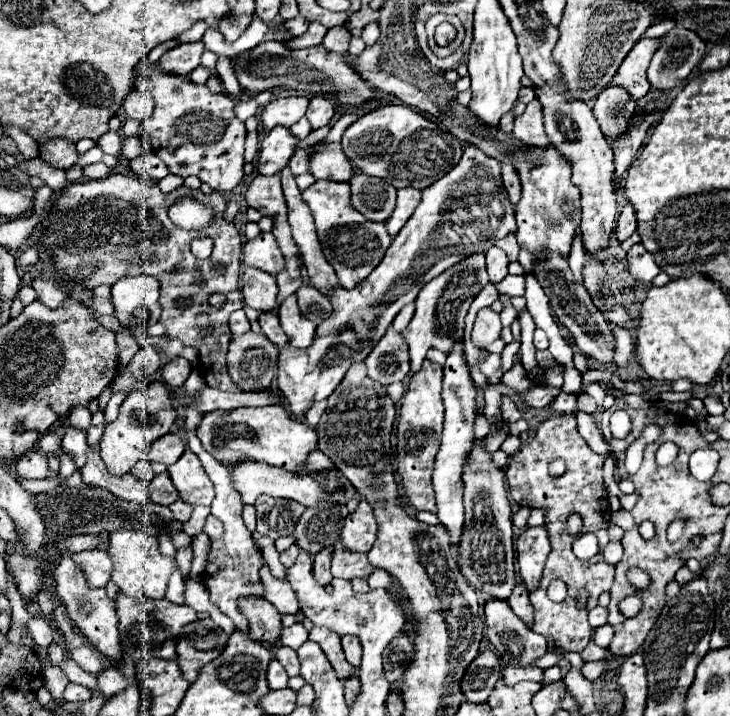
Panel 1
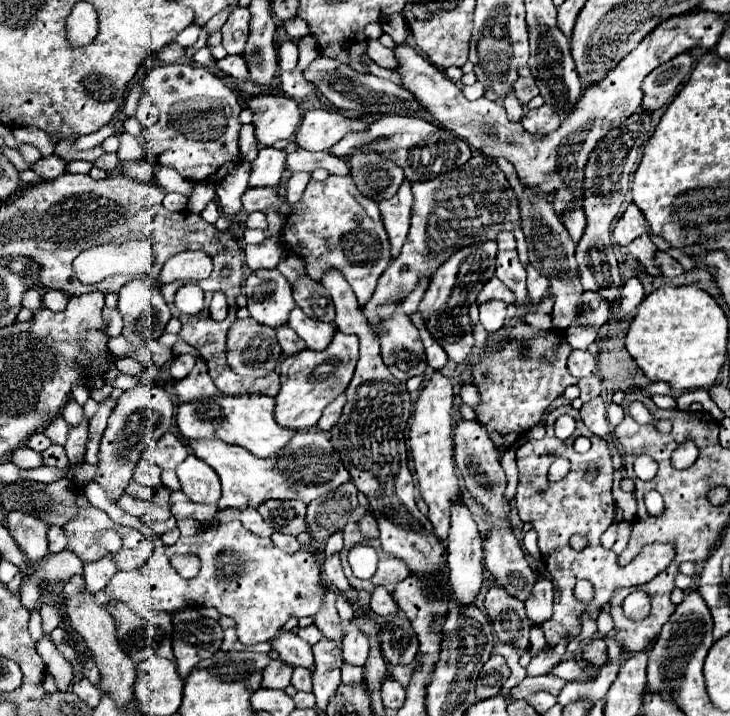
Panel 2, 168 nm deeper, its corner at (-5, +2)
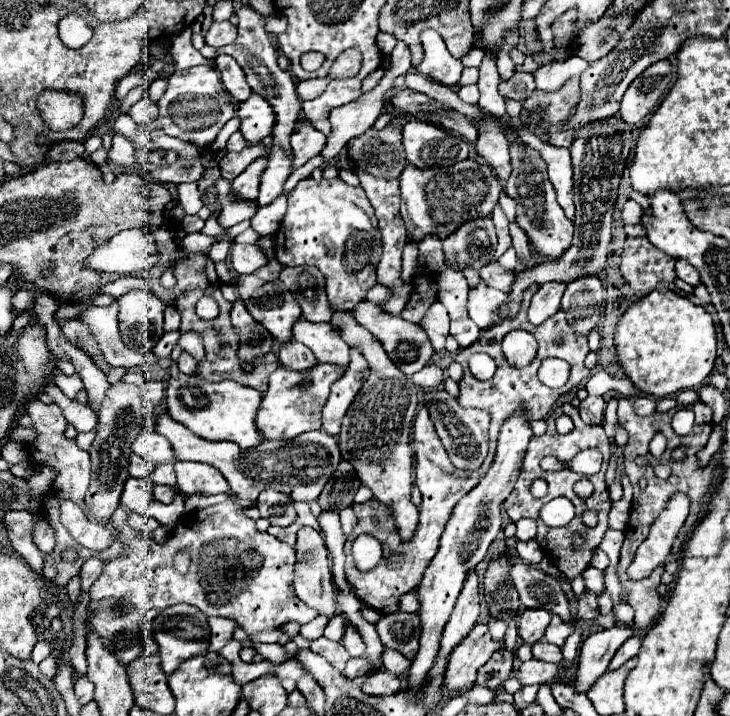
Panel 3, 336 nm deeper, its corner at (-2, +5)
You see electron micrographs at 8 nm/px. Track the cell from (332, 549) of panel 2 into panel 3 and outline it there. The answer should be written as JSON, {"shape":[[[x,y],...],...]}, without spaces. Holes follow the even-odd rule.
{"shape":[[[352,507],[342,509],[342,511],[340,511],[340,519],[342,519],[342,529],[344,529],[344,533],[348,535],[348,533],[356,527],[356,515],[354,515]]]}

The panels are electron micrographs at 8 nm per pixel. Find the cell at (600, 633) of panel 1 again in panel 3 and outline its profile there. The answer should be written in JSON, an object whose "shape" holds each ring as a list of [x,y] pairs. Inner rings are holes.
{"shape":[[[616,625],[612,629],[600,631],[590,635],[580,649],[580,665],[578,665],[578,677],[576,677],[576,689],[586,693],[596,677],[604,675],[608,671],[608,663],[614,657],[614,653],[624,645],[626,639],[634,635],[632,625]]]}

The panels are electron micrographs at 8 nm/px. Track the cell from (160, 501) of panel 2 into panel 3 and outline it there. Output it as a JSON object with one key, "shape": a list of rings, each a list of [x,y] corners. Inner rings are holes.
{"shape":[[[132,513],[132,515],[128,517],[128,525],[130,525],[132,529],[138,529],[138,531],[150,531],[150,529],[160,527],[160,523],[158,523],[156,519],[146,519],[146,517],[140,517],[140,515],[136,515],[136,513]]]}

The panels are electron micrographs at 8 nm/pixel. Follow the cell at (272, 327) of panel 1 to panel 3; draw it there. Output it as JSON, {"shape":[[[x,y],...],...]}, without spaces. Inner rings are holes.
{"shape":[[[288,341],[288,345],[282,345],[278,359],[284,367],[288,367],[292,371],[300,371],[300,373],[318,365],[314,353],[298,341]]]}

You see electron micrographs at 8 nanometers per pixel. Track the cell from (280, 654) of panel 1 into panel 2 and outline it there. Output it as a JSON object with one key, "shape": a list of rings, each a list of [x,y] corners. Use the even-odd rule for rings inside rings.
{"shape":[[[293,668],[291,684],[297,690],[309,690],[311,692],[311,672],[307,668]]]}

